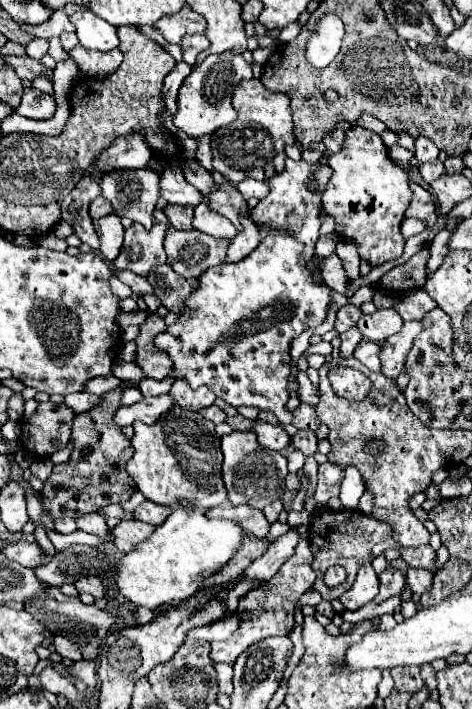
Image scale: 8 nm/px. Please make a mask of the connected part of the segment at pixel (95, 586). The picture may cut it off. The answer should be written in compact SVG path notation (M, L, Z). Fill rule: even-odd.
M81 577L79 581L75 581L75 587L77 587L79 593L89 593L95 599L101 599L105 595L103 583L97 577Z

